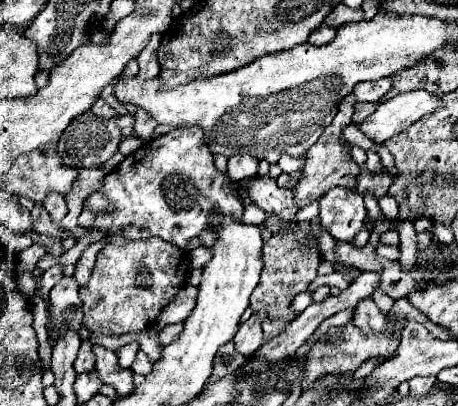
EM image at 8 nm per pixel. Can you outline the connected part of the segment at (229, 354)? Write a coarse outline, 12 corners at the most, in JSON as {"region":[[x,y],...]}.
{"region":[[233,342],[215,356],[209,382],[237,370],[245,356],[233,348]]}

